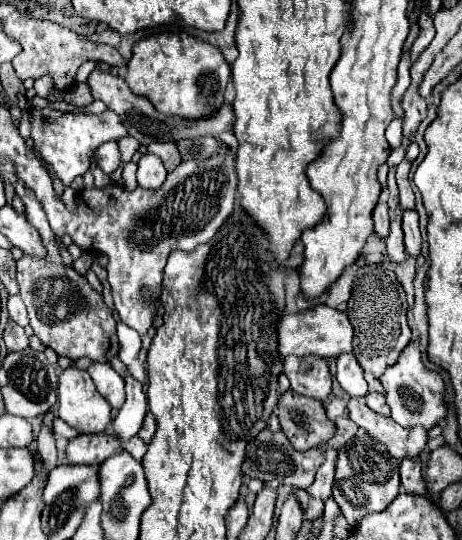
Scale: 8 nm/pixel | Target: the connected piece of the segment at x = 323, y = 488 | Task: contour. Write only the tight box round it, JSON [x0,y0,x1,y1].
[307,450,337,500]

